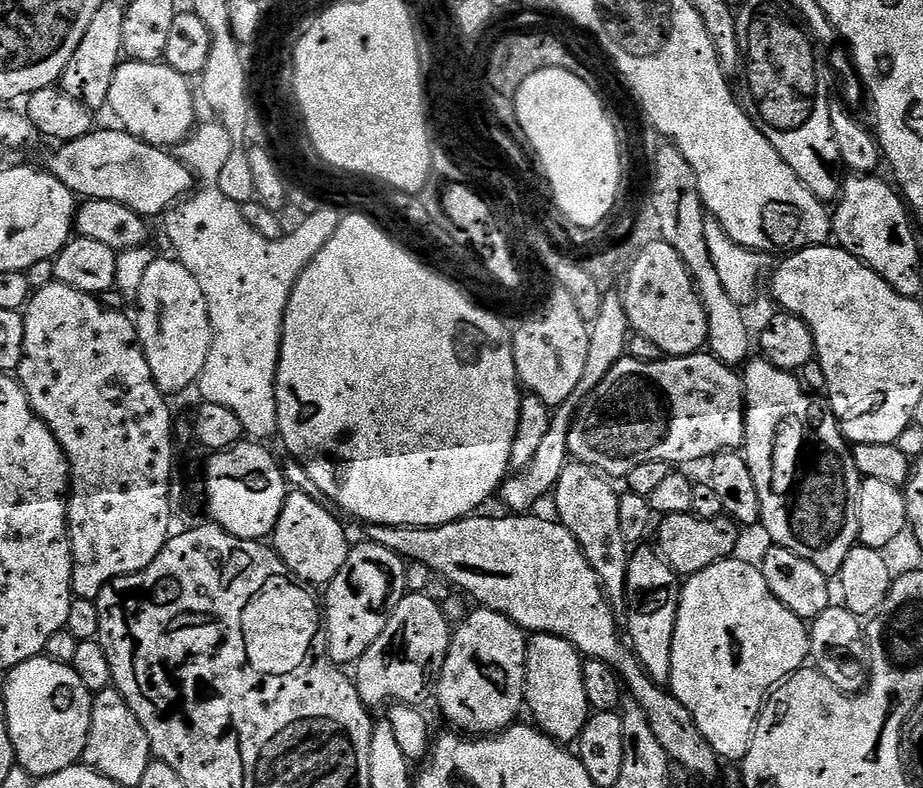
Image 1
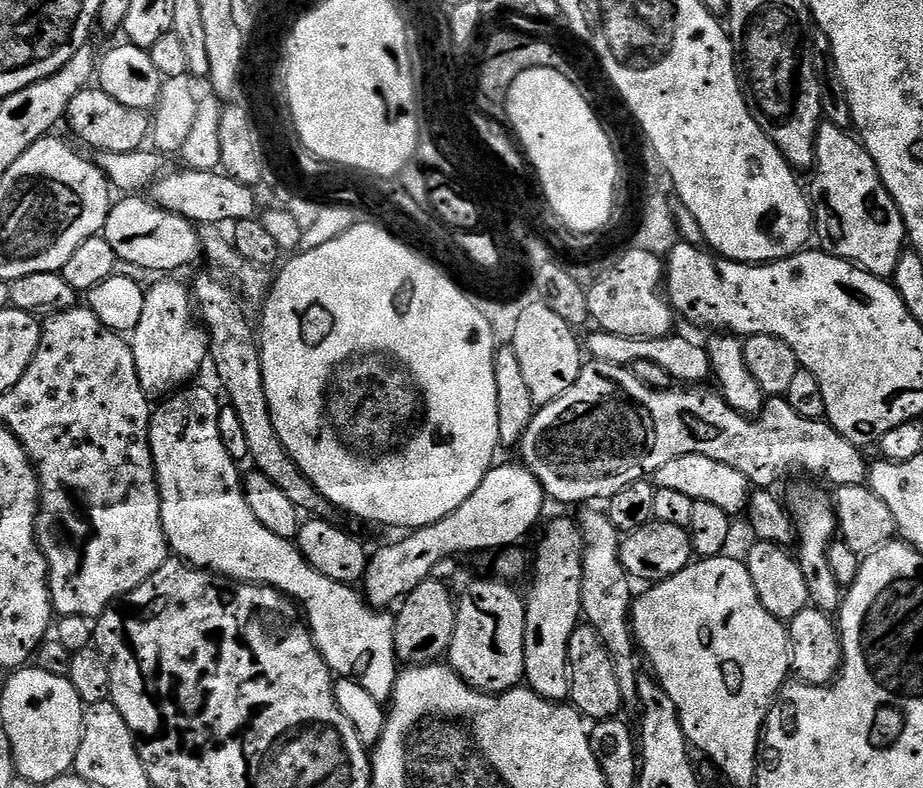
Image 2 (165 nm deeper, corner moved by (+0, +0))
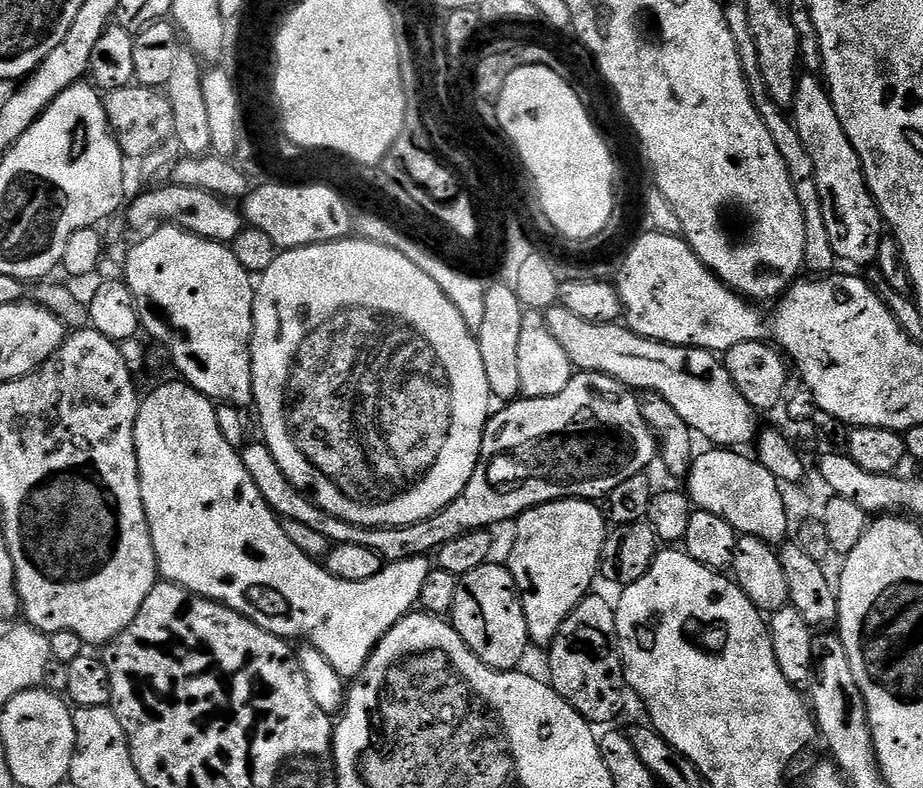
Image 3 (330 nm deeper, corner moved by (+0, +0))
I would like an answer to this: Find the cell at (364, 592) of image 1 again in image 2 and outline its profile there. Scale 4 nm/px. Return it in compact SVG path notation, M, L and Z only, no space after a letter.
M497 463L488 471L486 478L482 478L482 486L478 486L478 490L474 490L474 494L470 494L470 498L466 498L466 502L462 502L458 510L446 514L446 518L421 528L413 528L407 534L401 535L404 537L397 544L388 544L377 552L373 551L368 561L368 573L362 581L364 599L377 610L387 609L387 604L395 605L403 601L419 584L430 579L437 562L459 557L459 552L492 552L495 548L508 550L519 545L516 543L539 522L540 515L544 512L546 497L538 478L534 478L534 474L524 467L523 463L515 463Z

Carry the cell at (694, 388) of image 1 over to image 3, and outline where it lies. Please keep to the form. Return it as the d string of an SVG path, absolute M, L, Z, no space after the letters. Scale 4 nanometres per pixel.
M577 371L570 378L570 382L566 386L566 390L562 390L562 394L554 394L550 398L517 398L511 402L505 403L500 413L497 411L495 415L489 419L488 425L484 427L484 437L482 438L482 450L478 458L478 466L474 470L474 474L470 478L470 482L466 486L466 490L462 494L458 494L458 498L454 502L450 502L450 506L446 506L438 514L434 514L430 518L426 518L422 522L414 522L406 526L390 526L389 528L363 528L354 522L342 522L342 518L334 518L334 514L326 514L326 510L322 510L313 502L310 497L304 496L290 482L290 478L286 478L286 474L282 474L282 470L278 466L278 462L274 462L274 454L270 454L268 445L263 442L245 443L242 449L244 465L250 474L250 478L254 478L254 486L258 486L258 490L262 494L262 498L270 506L270 510L276 513L281 521L293 520L294 522L303 522L306 526L311 526L318 534L322 534L322 538L326 538L329 545L349 544L350 546L366 546L366 550L374 550L374 554L380 556L381 561L393 564L394 562L406 562L406 558L418 558L419 556L428 556L435 553L436 549L441 548L446 542L451 542L453 538L458 538L464 532L475 532L477 530L488 530L493 526L491 524L504 524L515 521L516 517L521 516L526 510L537 508L540 504L549 504L555 500L591 500L599 501L606 498L610 494L610 490L614 490L614 486L622 486L622 482L626 482L626 478L634 478L641 474L647 473L648 467L651 466L652 460L657 459L658 445L656 435L650 430L650 426L646 422L646 418L642 418L642 410L640 409L639 395L633 389L628 388L622 382L618 382L614 378L610 378L601 372L582 372Z

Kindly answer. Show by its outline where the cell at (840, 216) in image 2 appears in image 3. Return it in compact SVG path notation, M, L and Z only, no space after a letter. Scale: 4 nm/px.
M804 74L797 79L790 119L802 138L802 146L806 146L806 154L810 154L810 162L814 162L822 215L837 261L875 265L880 241L886 232L884 218L868 189L862 162L850 138L846 138L846 130L842 130L838 110L834 110L832 96L819 75Z

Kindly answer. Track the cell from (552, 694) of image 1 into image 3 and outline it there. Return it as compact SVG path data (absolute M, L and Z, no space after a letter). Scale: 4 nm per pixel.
M555 500L526 510L516 517L514 527L516 537L512 540L512 553L506 559L506 567L520 593L528 639L544 650L554 642L558 630L562 630L562 622L566 622L584 597L593 591L592 583L598 580L602 546L610 524L599 503Z

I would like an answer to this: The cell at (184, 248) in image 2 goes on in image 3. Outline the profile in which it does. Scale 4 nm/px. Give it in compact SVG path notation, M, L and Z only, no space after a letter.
M169 183L168 188L153 187L153 192L144 192L132 204L130 224L134 229L151 229L161 224L174 224L177 228L194 233L219 244L231 245L246 228L246 221L239 207L233 206L222 196L206 194L206 190L190 190L190 186Z

